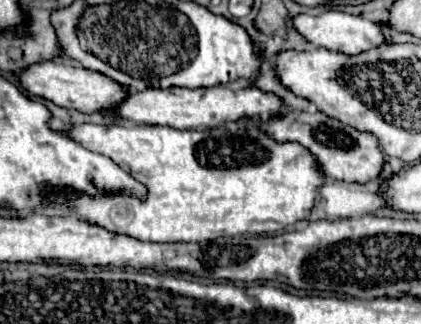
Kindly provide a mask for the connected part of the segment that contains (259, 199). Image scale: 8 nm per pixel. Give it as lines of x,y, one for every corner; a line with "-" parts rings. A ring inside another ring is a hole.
81,124
81,126
73,126
65,132
67,132
67,136
81,142
87,150
101,152
103,156
109,156
113,162
117,162
125,172
129,172
135,180
143,182
149,188
149,196
147,196
147,202
139,202
137,198
131,198
127,194
101,194
97,198
67,194
67,202
63,206
69,208
69,210
75,210
77,214
81,214
91,224
103,226
103,228
107,228
111,232
117,232
117,234
127,234
127,236
133,236
133,238
139,238
139,240
149,240
149,242
211,242
211,240
217,240
217,238
231,238
231,236
239,236
239,234
281,232
287,226
293,226
295,222
309,218
313,206
317,204
319,188
325,180
321,164
311,154
311,150
307,150
305,146
301,146
297,142
277,142
267,132
263,132
259,128
247,128
247,126
241,126
241,124
231,124
231,126
223,126
223,128
201,128
201,130
175,130
175,128
169,128
169,126
147,126
147,124
145,126
139,126
139,124
121,124
121,126

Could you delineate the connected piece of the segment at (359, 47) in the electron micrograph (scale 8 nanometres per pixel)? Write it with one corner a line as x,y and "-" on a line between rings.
323,12
321,16
309,16
309,14
299,14
293,20
295,28
313,44
319,48
327,48
331,52
343,52
343,54
361,54
371,48
377,48
385,44
385,32
389,30
387,24
377,22
377,20
367,20
361,16
351,16
345,12

